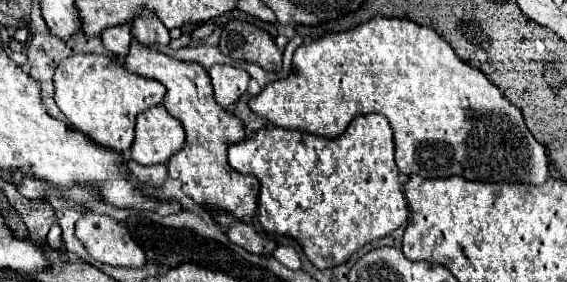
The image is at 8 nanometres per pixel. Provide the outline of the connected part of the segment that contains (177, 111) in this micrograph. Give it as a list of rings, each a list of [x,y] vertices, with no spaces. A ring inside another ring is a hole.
[[[136,39],[132,41],[128,55],[124,57],[124,67],[140,77],[156,79],[166,87],[164,107],[174,119],[182,123],[186,131],[184,147],[168,159],[166,167],[172,179],[182,181],[184,195],[188,195],[202,207],[224,209],[236,219],[248,219],[248,215],[254,215],[260,183],[252,175],[234,171],[226,157],[228,147],[246,137],[244,123],[234,113],[216,103],[208,71],[194,61],[172,59],[156,49],[138,43]]]

